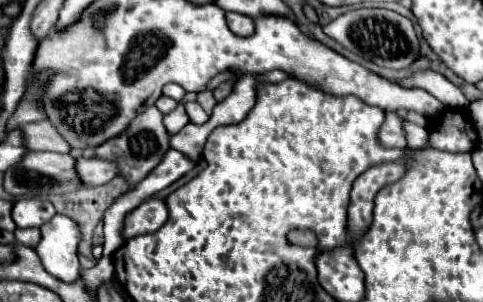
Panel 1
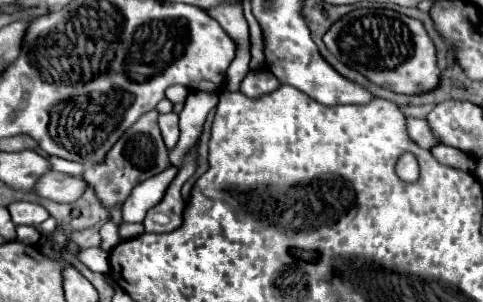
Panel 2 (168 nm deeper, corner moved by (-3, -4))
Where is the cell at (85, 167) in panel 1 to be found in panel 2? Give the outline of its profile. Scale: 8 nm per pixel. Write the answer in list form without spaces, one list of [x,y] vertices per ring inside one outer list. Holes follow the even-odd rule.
[[[58,171],[46,173],[36,185],[36,193],[40,197],[46,197],[58,203],[72,203],[86,189],[88,189],[88,183],[84,183],[82,177],[72,177],[72,175],[58,173]]]

